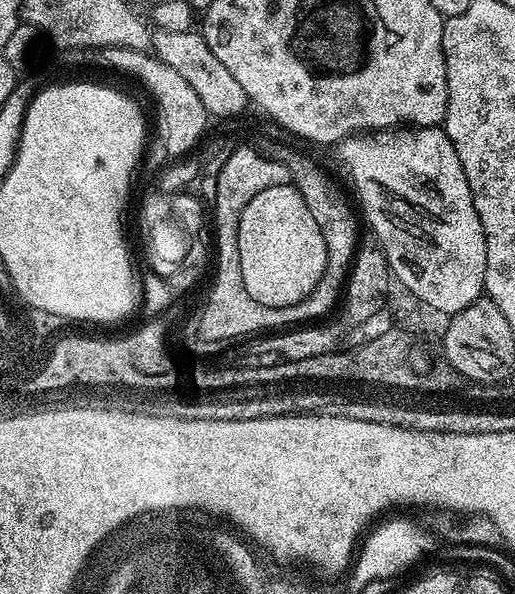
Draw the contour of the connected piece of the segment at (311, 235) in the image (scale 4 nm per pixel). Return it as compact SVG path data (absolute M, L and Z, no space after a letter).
M268 184L265 192L257 192L245 212L241 212L239 239L245 256L245 277L247 287L254 291L257 300L270 300L272 305L280 306L283 300L294 300L303 297L306 290L311 290L311 282L320 282L327 267L327 249L309 205L305 204L299 192L291 184Z

